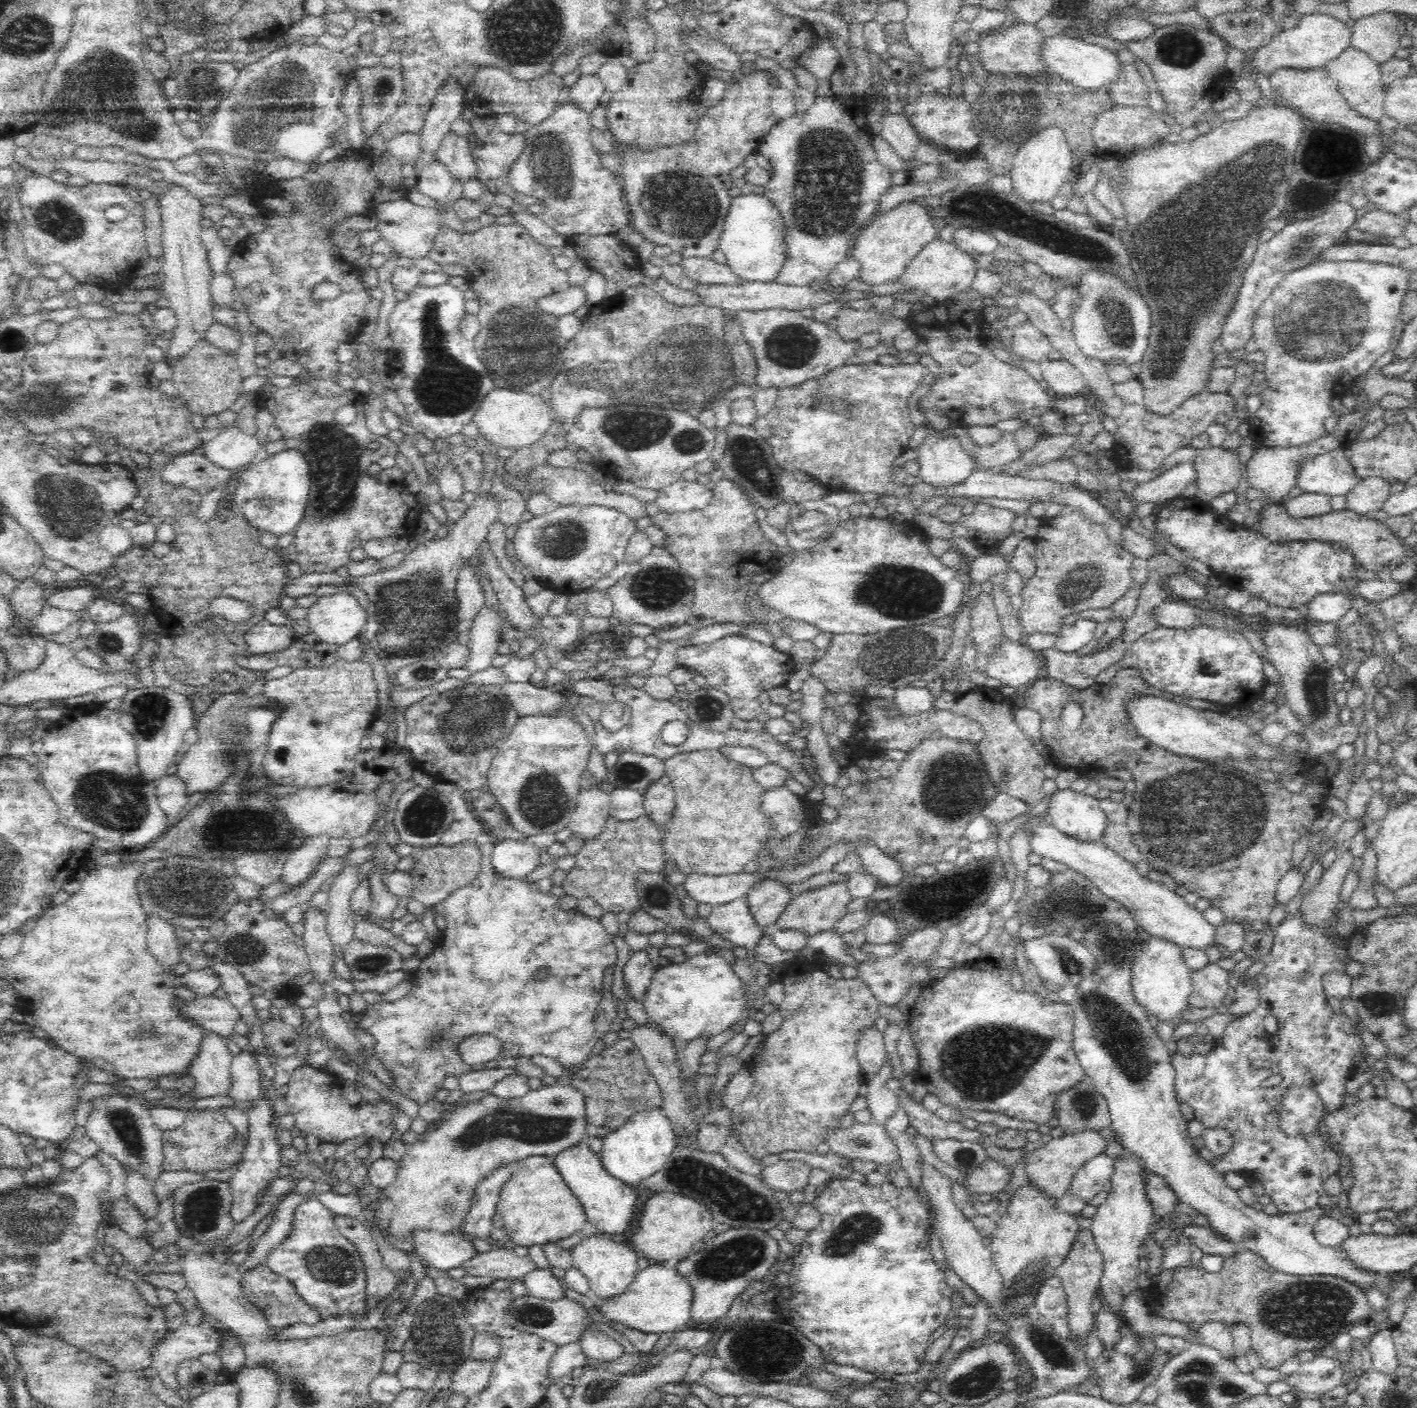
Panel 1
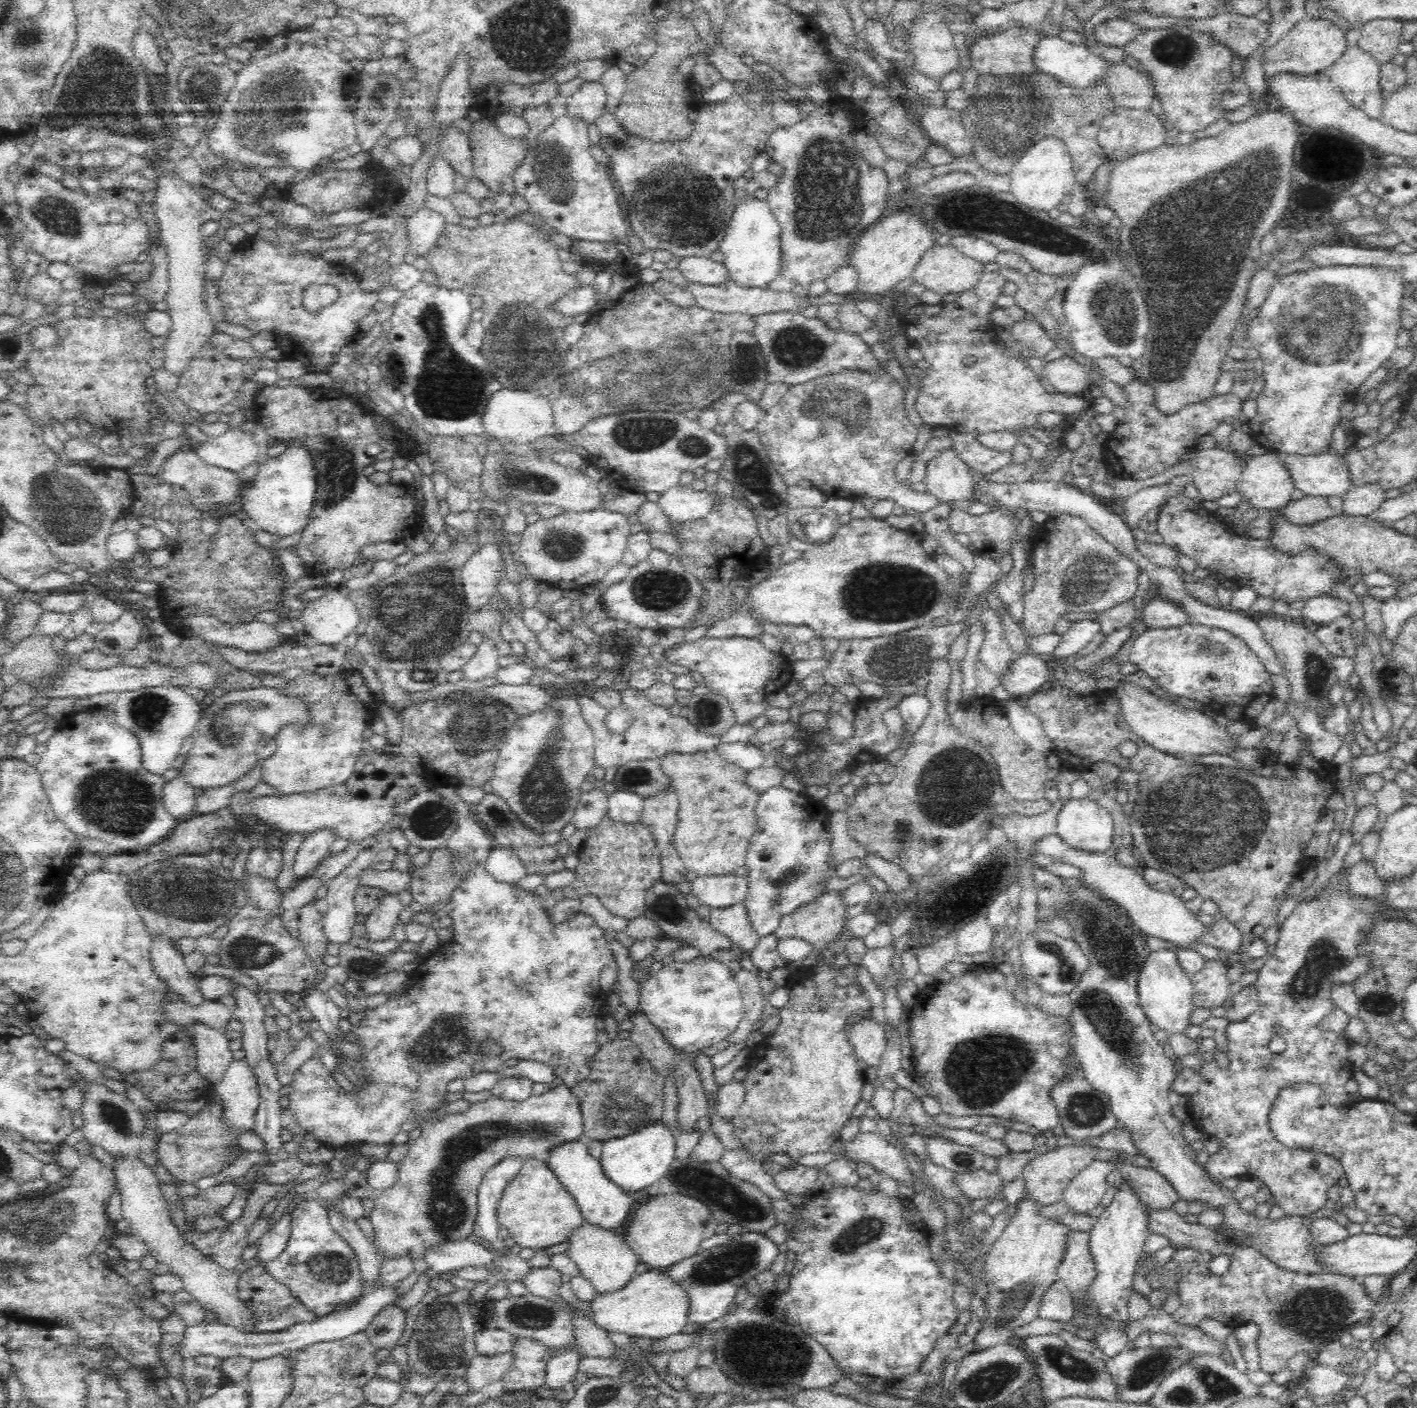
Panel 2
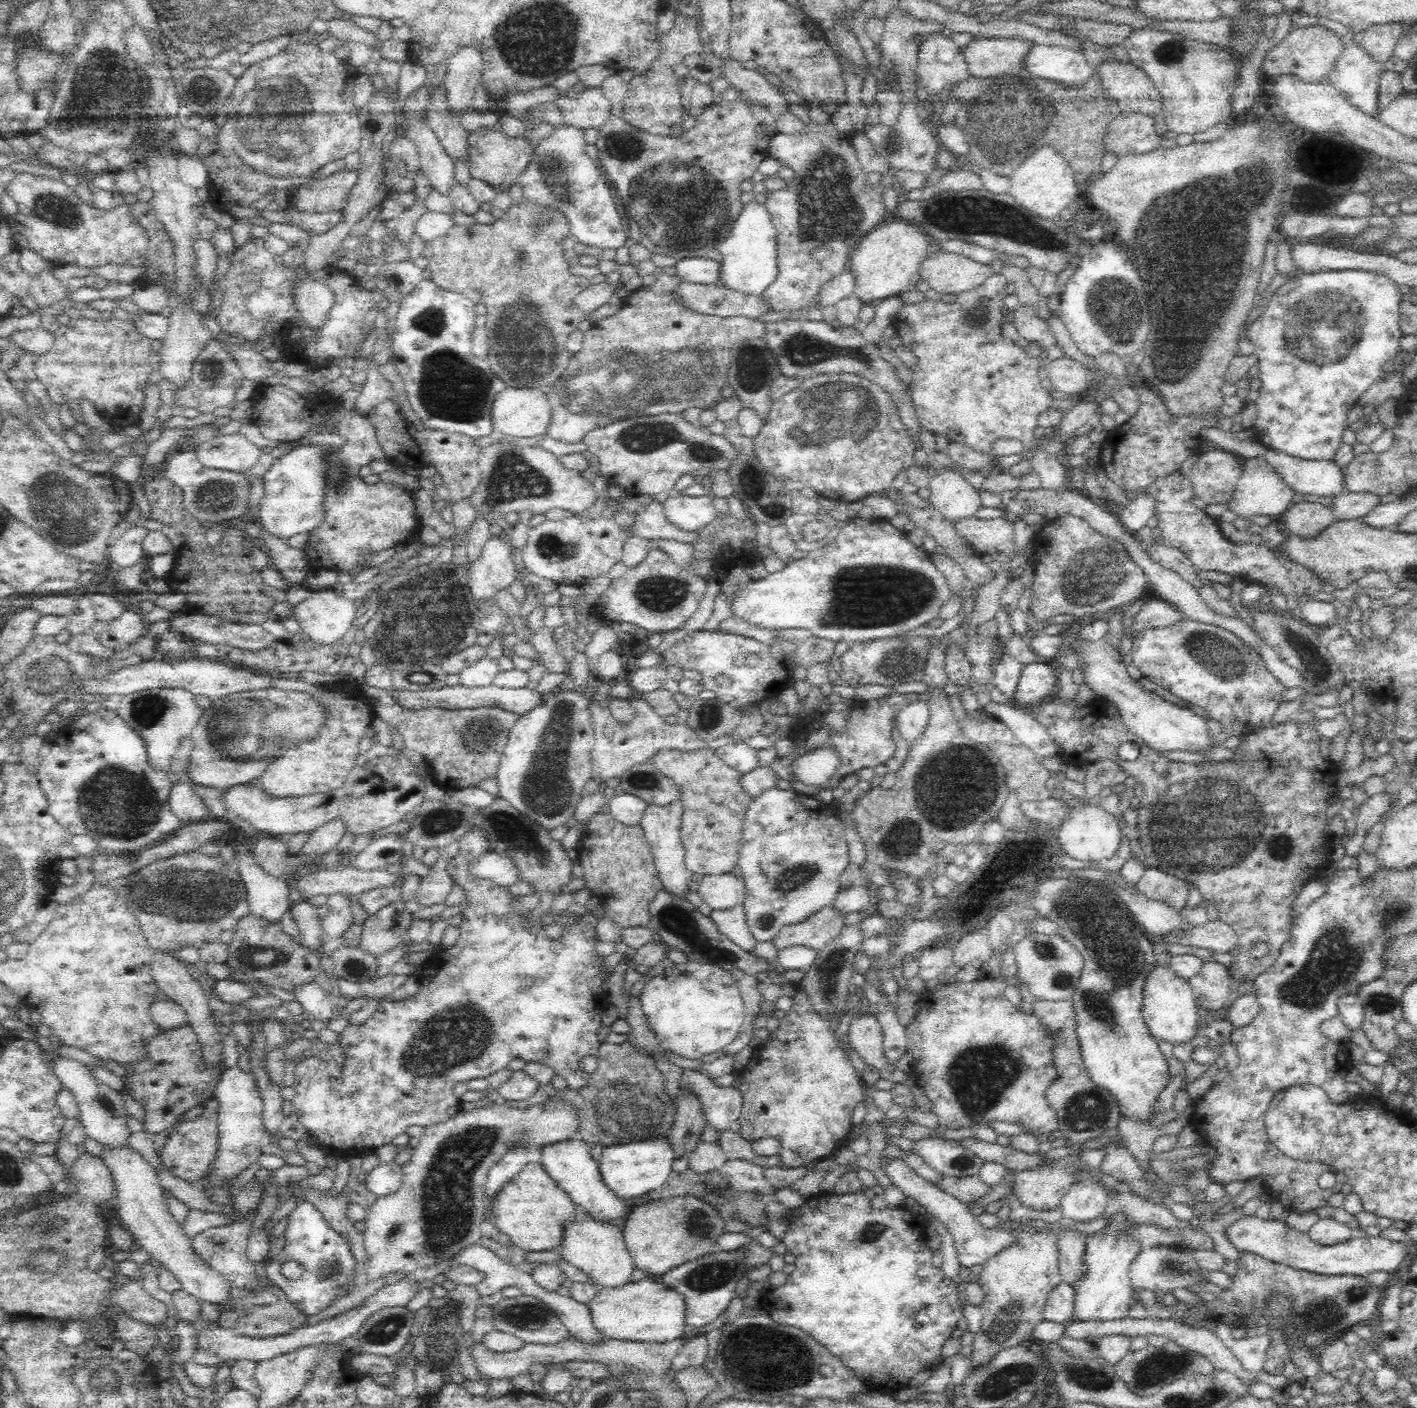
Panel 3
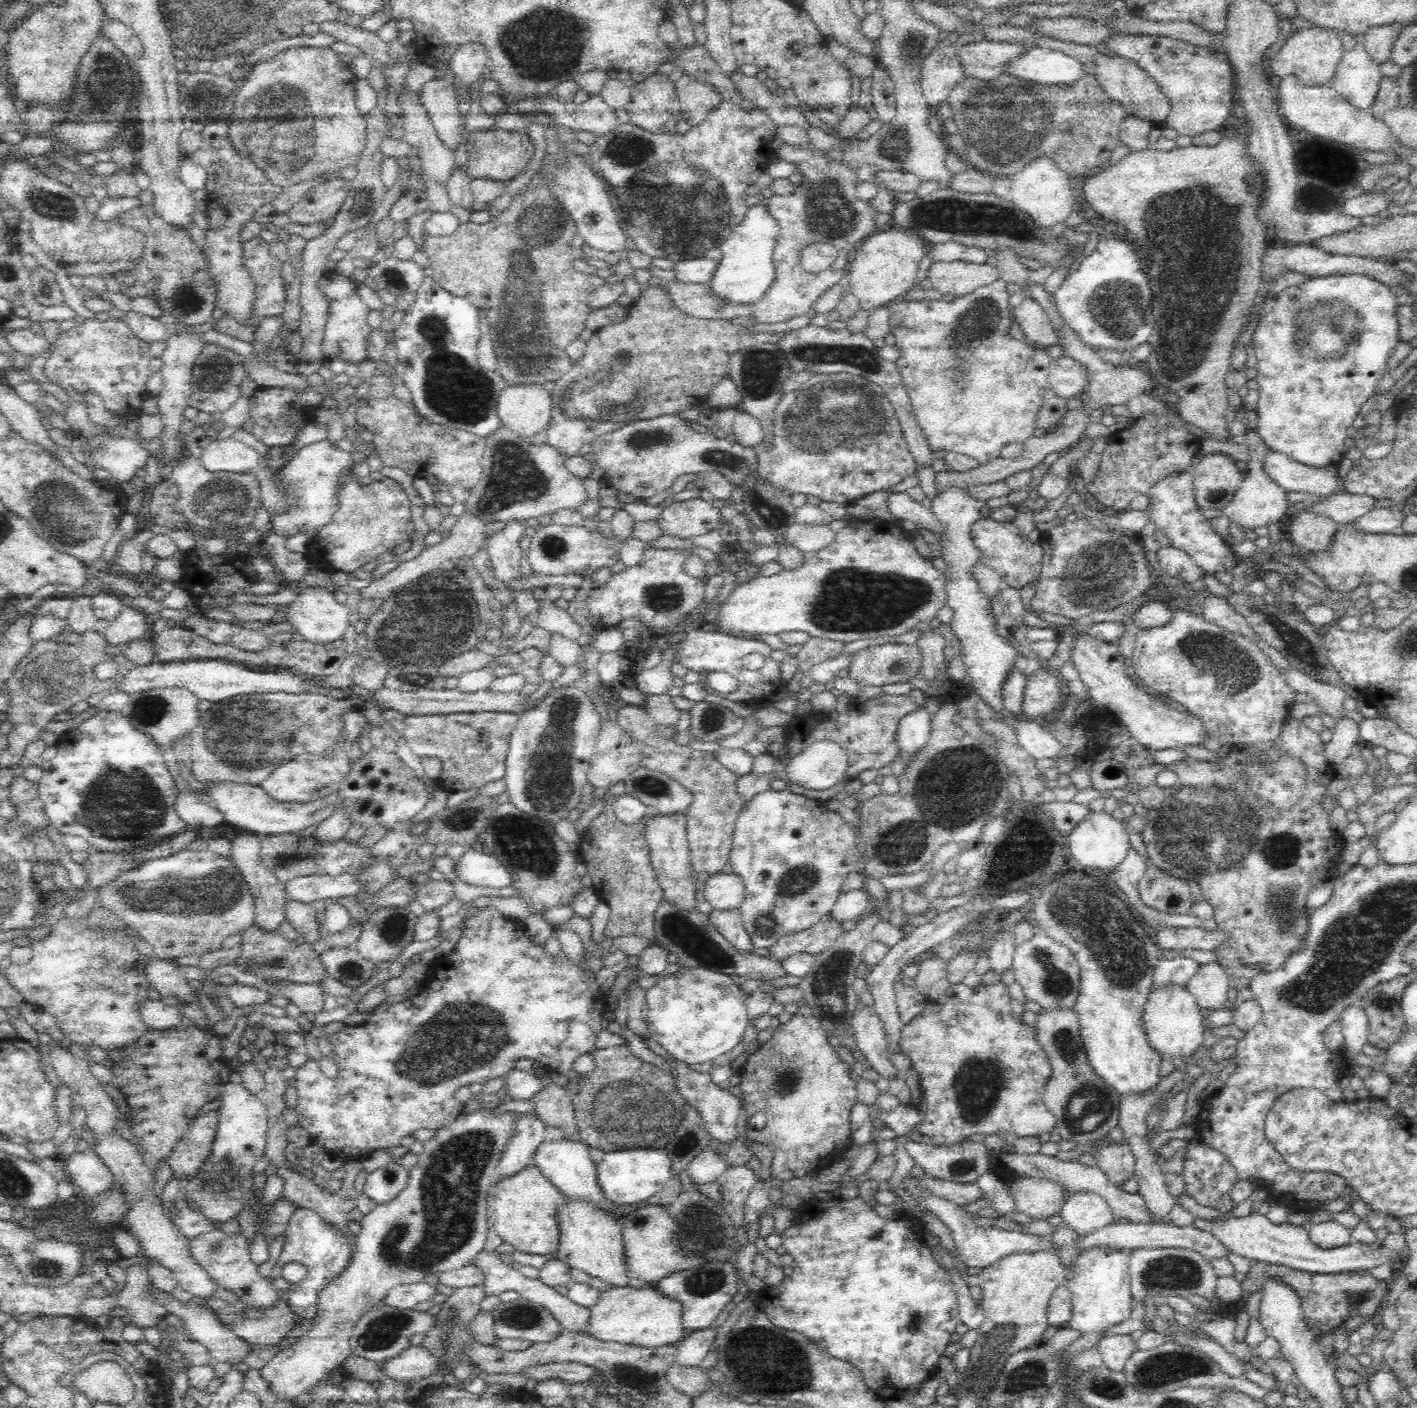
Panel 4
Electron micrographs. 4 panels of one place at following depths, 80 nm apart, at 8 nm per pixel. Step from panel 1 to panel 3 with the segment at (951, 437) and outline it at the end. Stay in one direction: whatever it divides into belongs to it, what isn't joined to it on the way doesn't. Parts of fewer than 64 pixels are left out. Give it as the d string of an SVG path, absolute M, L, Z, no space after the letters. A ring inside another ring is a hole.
M958 468L933 469L928 487L932 506L952 524L962 517L976 517L982 508L979 491L966 481Z

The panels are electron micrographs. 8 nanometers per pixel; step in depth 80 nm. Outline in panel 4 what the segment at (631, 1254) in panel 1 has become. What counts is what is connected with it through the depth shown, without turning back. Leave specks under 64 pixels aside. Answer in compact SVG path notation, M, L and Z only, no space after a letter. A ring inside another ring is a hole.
M567 1198L567 1204L559 1211L559 1224L560 1238L556 1256L560 1262L614 1287L628 1284L622 1227L614 1215L604 1213L582 1201Z

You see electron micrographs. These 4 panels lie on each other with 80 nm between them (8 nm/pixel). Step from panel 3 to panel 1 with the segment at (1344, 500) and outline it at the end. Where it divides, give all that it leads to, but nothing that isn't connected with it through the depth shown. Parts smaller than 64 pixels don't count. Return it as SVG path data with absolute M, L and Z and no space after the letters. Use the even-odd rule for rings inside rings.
M1380 476L1362 479L1346 494L1345 508L1356 514L1373 515L1388 500L1390 487L1391 484Z

